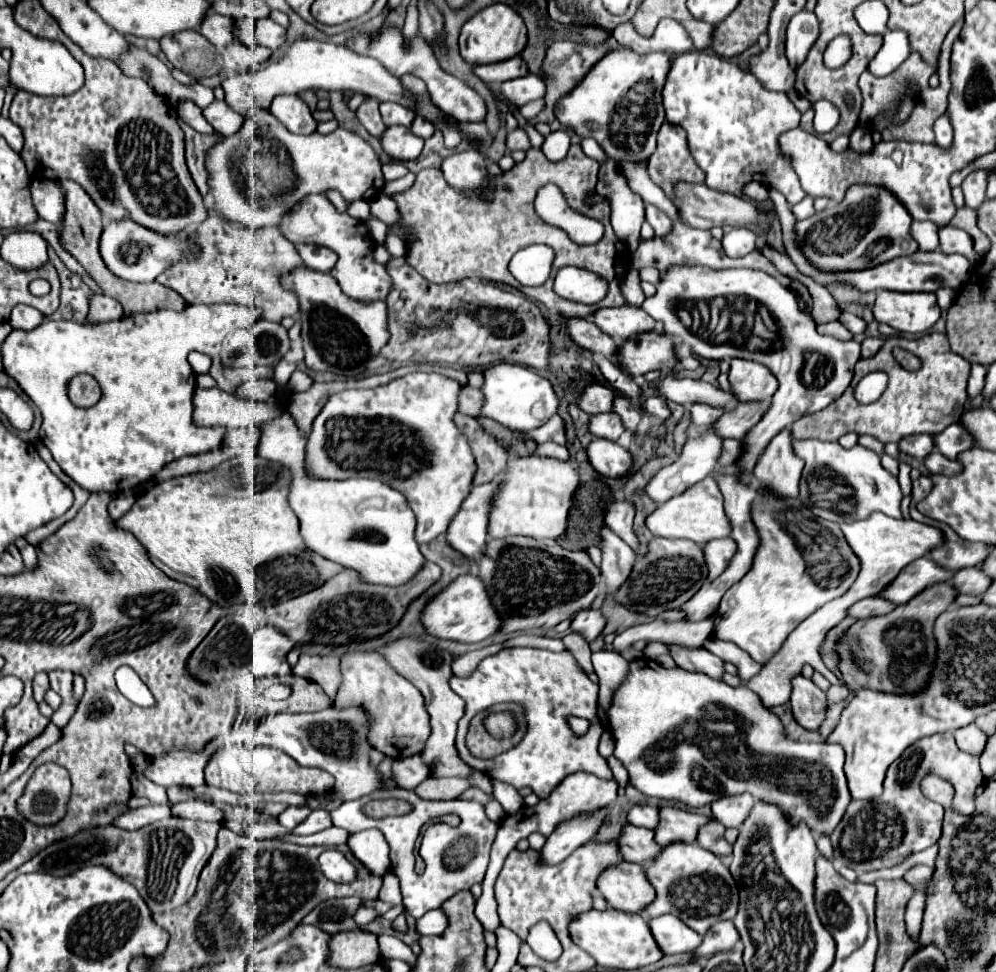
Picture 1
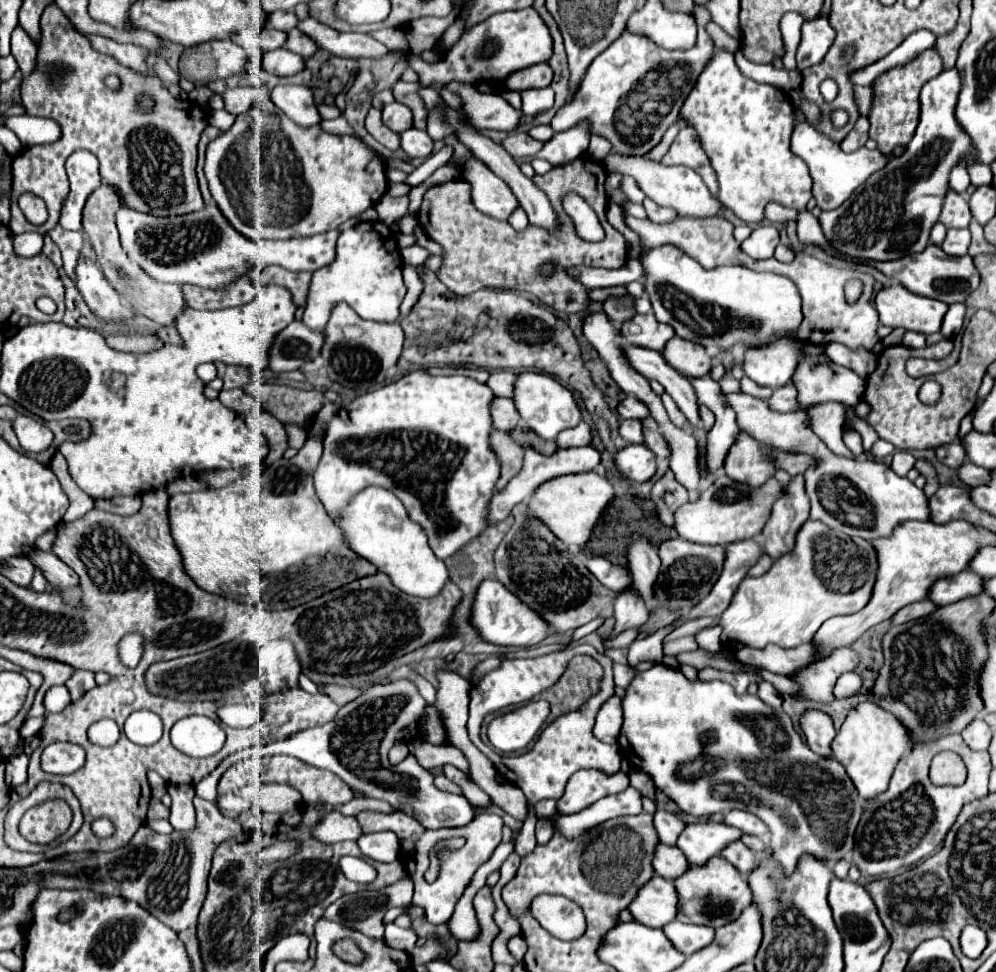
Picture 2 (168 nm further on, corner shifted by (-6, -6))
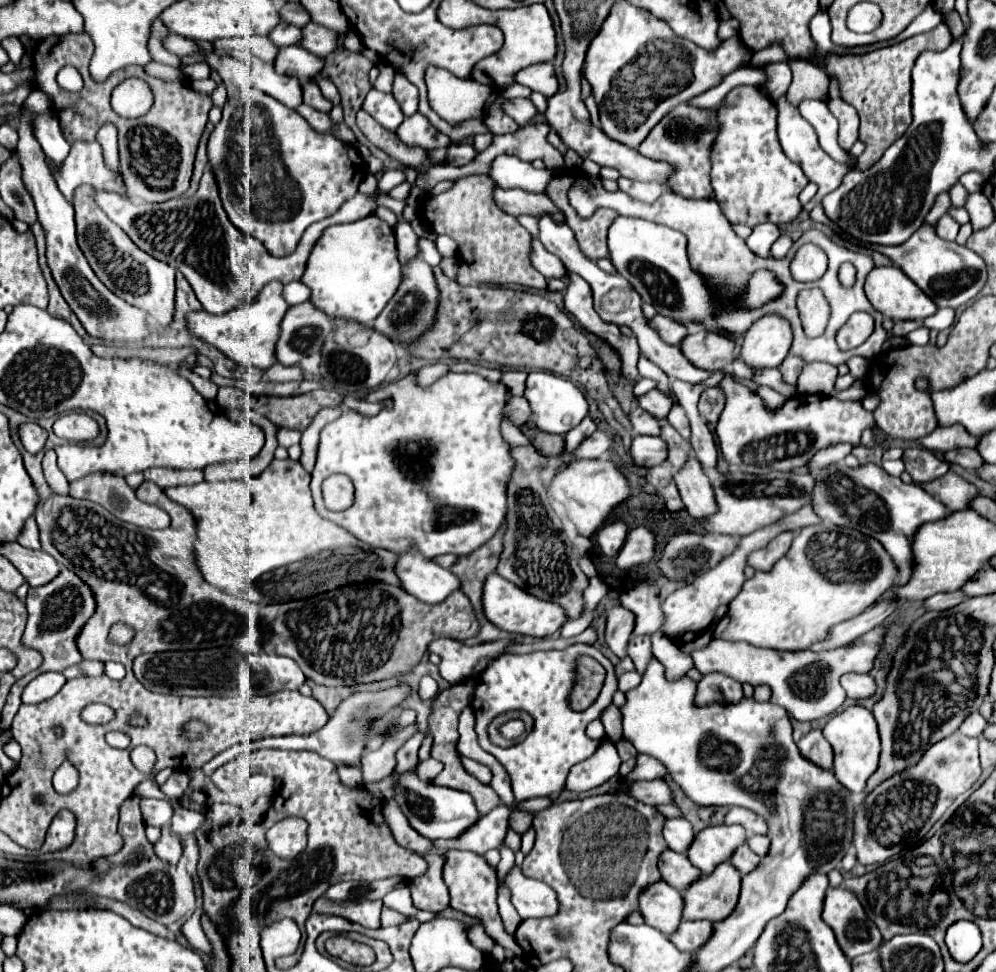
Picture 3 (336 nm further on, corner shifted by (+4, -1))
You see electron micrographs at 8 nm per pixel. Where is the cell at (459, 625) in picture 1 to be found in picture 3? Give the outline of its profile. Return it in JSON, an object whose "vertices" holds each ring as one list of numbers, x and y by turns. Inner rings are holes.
{"vertices":[[489,574,485,580,483,612,493,626,497,626,505,632,511,632,511,634,525,634,525,636,533,636,533,638,547,638,547,636,555,634,559,630,559,626,563,626,563,622,567,620,565,612,557,604,545,602,545,600,533,600,531,594,523,592,521,588,517,588,509,580,501,578,499,574]]}

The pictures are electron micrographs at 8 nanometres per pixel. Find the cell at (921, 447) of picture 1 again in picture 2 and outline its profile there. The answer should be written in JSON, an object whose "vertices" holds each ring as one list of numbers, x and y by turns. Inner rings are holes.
{"vertices":[[959,441,941,445,939,449,935,449,935,453,941,463,945,463,947,467,953,467,953,469,959,469,959,465,963,465,963,461,965,461,965,449]]}

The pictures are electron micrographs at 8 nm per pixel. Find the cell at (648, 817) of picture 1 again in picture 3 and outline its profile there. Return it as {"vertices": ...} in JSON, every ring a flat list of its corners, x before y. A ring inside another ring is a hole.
{"vertices":[[665,818,663,838,671,850,683,854,689,848,693,836,695,836,695,832,685,818]]}

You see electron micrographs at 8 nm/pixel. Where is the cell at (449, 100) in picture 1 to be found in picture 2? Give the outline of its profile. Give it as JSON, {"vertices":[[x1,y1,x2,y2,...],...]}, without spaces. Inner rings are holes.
{"vertices":[[449,83,449,89,461,95,469,121,477,129,513,131,523,117,521,109,513,109,501,95,481,93,471,83]]}

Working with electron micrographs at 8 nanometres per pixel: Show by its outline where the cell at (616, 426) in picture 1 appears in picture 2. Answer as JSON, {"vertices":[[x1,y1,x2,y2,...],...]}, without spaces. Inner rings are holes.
{"vertices":[[625,419,619,427,621,435,629,443,643,443,643,423,639,419]]}

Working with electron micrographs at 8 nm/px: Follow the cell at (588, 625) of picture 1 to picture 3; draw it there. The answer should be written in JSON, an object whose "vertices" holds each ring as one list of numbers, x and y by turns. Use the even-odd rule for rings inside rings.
{"vertices":[[631,636,629,640,629,648,627,648,627,654,631,656,631,660,635,662,635,668,639,674,645,672,647,668,647,662,651,660,651,640,647,636]]}

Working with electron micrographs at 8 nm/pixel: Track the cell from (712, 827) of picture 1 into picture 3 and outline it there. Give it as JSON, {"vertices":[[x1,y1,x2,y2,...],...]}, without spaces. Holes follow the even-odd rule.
{"vertices":[[743,844,741,848,737,848,737,852,733,852,733,856,729,858,729,862,731,862,741,874,751,872,751,870,759,864,759,860,761,860,761,858,759,858,755,852,751,852,747,844]]}

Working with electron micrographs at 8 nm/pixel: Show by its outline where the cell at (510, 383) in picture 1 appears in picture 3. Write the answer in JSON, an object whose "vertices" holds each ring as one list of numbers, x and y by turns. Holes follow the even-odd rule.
{"vertices":[[531,372,525,382,525,400,529,400,531,412,537,418,535,426,549,434,565,434,575,428,587,416,587,400,583,392,567,378,555,376,551,372]]}

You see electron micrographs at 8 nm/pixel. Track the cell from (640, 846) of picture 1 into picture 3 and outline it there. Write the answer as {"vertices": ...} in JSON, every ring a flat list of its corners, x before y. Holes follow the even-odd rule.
{"vertices":[[665,850,661,854,659,868,661,868,661,878,677,890,685,890,691,882,697,880,697,876,701,876,701,872,689,862,685,854,677,854,673,850]]}

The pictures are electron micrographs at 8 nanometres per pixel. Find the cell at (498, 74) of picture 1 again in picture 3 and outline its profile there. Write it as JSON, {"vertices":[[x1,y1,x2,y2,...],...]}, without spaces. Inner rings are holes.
{"vertices":[[541,62,529,68,523,68,523,72,517,72,515,82,531,88,533,92,541,92,543,96,553,96,559,88,551,62]]}

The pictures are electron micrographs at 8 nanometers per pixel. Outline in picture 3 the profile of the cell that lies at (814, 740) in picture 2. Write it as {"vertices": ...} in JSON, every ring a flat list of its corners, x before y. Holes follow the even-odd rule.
{"vertices":[[815,728,813,732,805,734,799,742,797,742,797,748,801,750,801,754,815,762,817,766,821,768,831,768,833,766,833,750,831,750,831,744,825,740,823,732,819,728]]}

